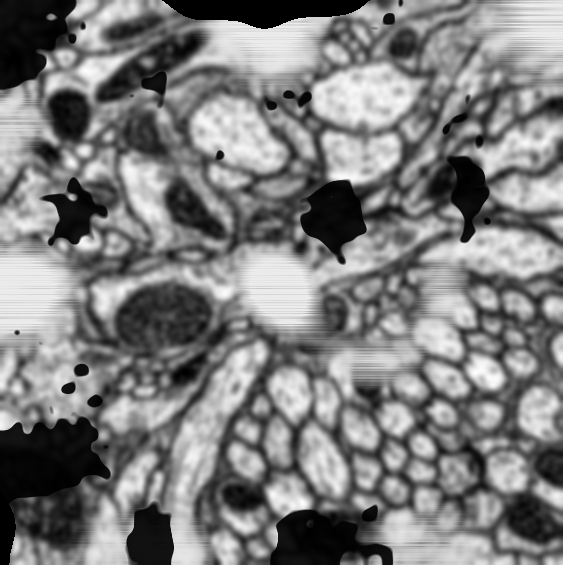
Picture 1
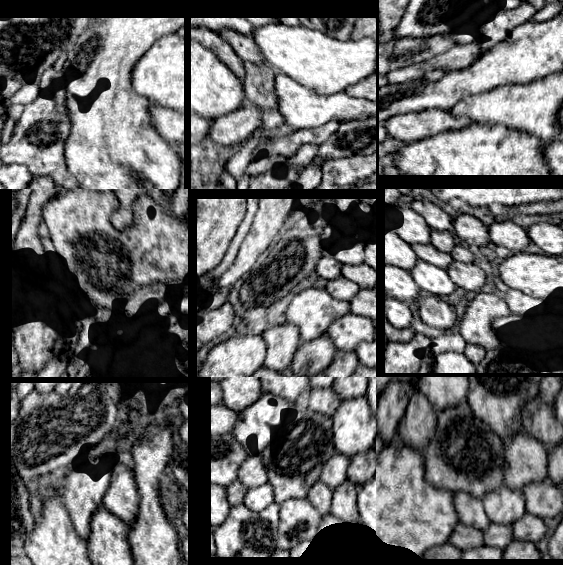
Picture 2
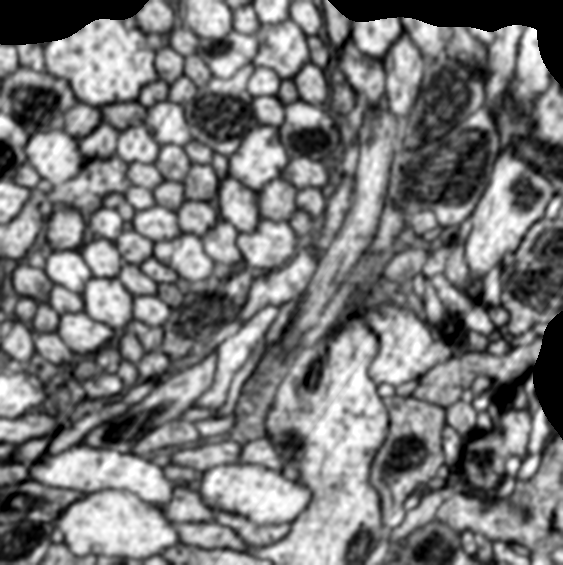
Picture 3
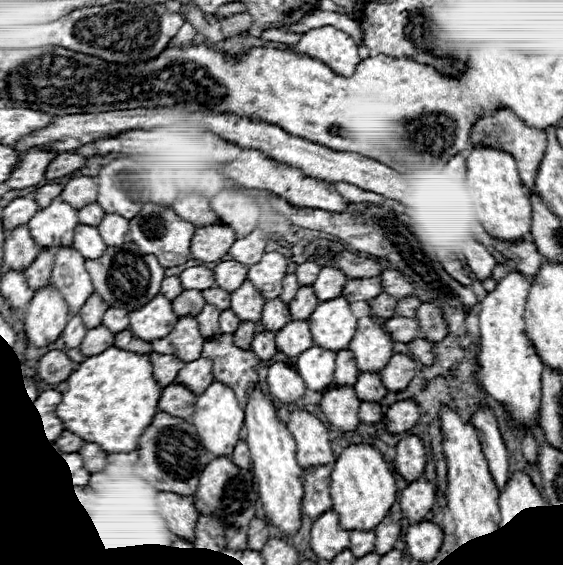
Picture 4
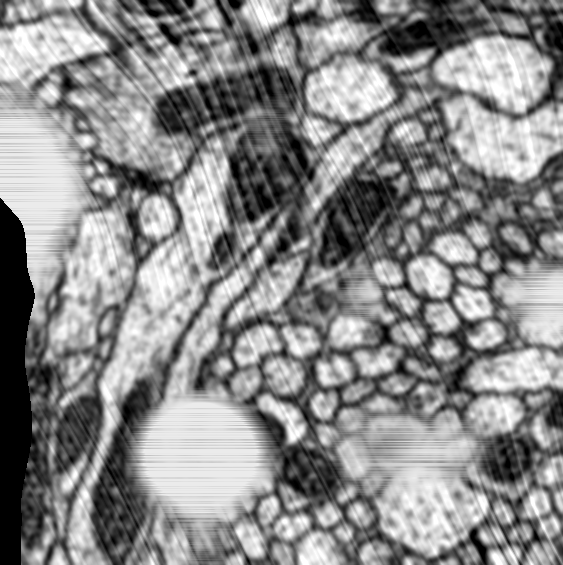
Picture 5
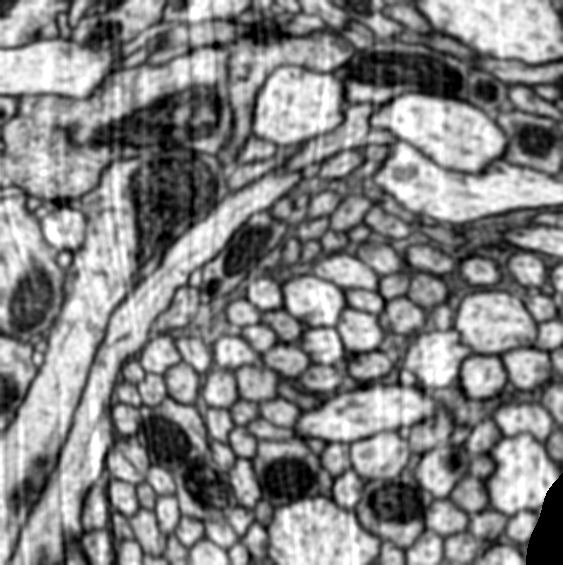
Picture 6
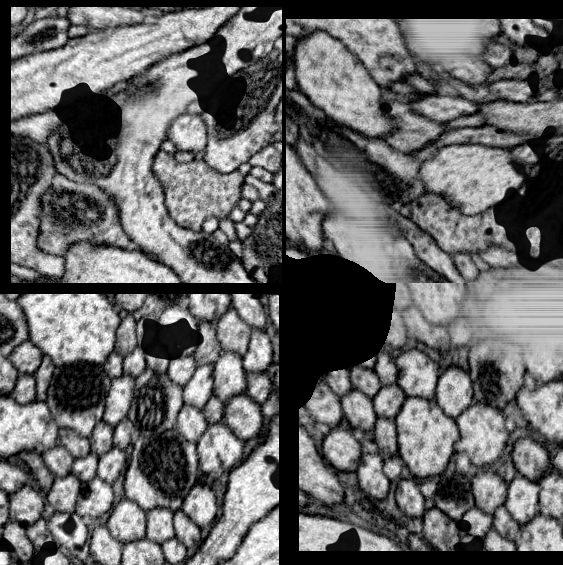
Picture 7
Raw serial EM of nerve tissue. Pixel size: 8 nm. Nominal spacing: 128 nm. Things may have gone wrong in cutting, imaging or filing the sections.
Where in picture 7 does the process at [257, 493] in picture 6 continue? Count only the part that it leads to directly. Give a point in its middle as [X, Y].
[119, 398]

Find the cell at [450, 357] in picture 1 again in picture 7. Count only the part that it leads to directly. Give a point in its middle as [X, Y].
[543, 544]

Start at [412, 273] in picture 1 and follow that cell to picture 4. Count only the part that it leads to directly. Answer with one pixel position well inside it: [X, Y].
[430, 317]

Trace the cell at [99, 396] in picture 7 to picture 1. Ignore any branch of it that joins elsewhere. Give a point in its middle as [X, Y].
[427, 500]

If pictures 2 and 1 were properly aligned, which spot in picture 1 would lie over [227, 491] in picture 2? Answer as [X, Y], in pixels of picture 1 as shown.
[235, 535]

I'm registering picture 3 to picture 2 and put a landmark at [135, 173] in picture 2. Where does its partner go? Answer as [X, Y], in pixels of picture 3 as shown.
[326, 412]

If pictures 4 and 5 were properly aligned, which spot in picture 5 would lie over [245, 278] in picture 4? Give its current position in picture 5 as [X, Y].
[355, 358]

